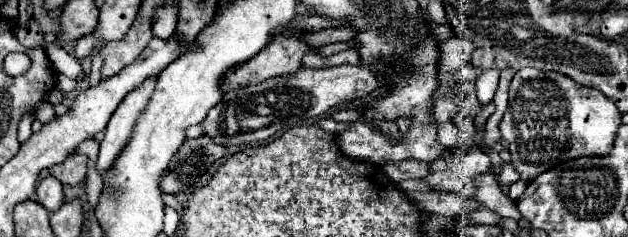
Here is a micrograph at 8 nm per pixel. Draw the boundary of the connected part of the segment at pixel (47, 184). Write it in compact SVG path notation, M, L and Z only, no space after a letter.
M47 176L39 182L37 186L37 202L47 208L49 212L55 212L63 206L63 184L53 178L53 176Z

